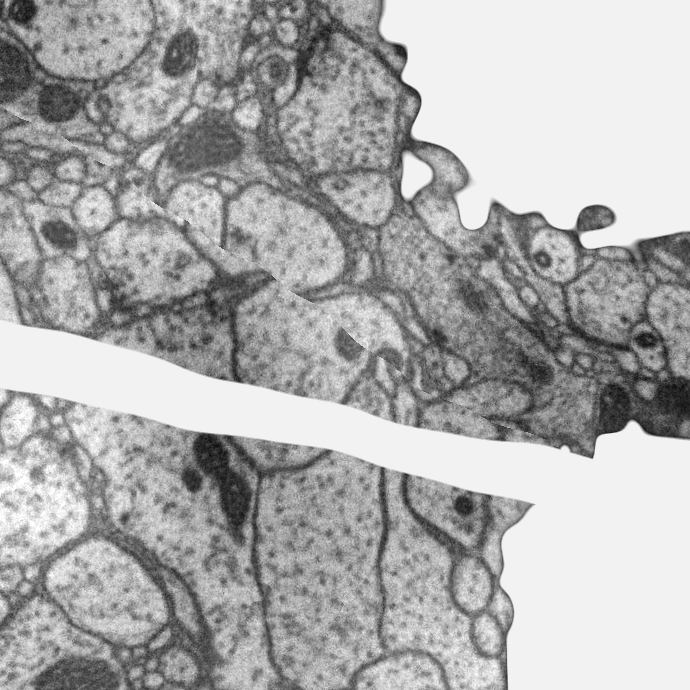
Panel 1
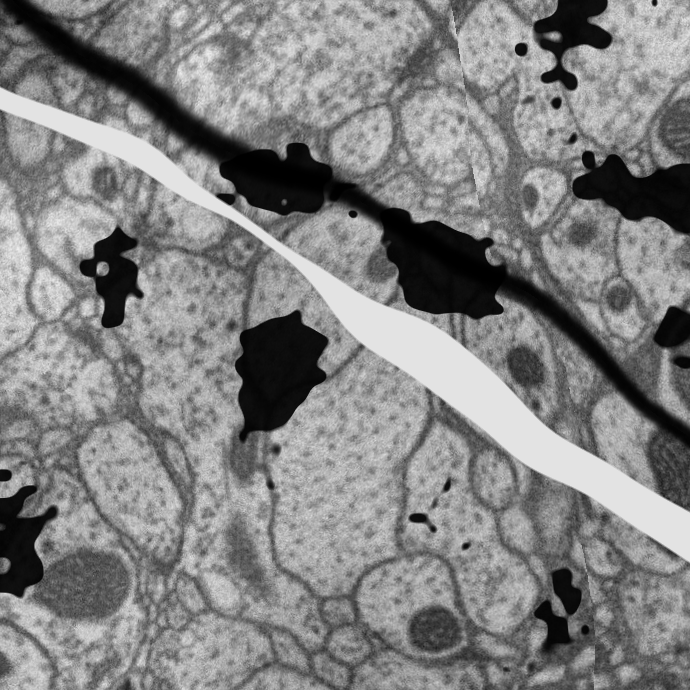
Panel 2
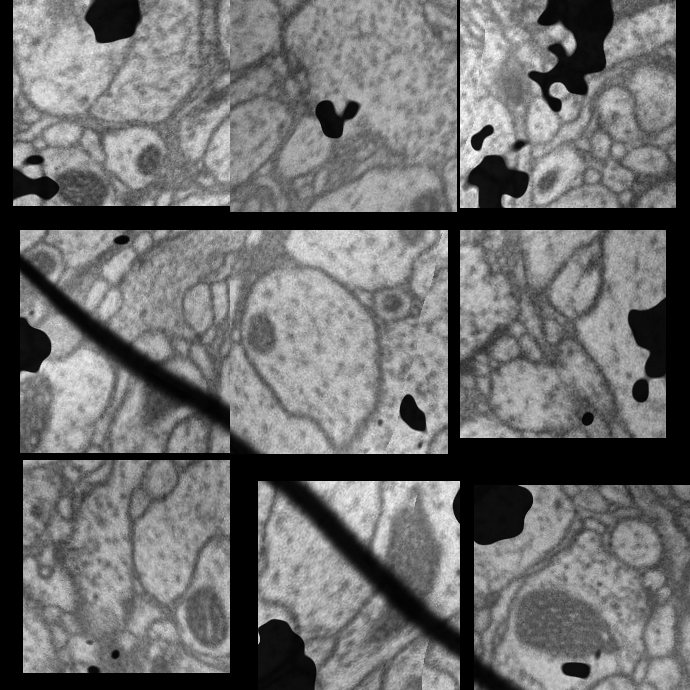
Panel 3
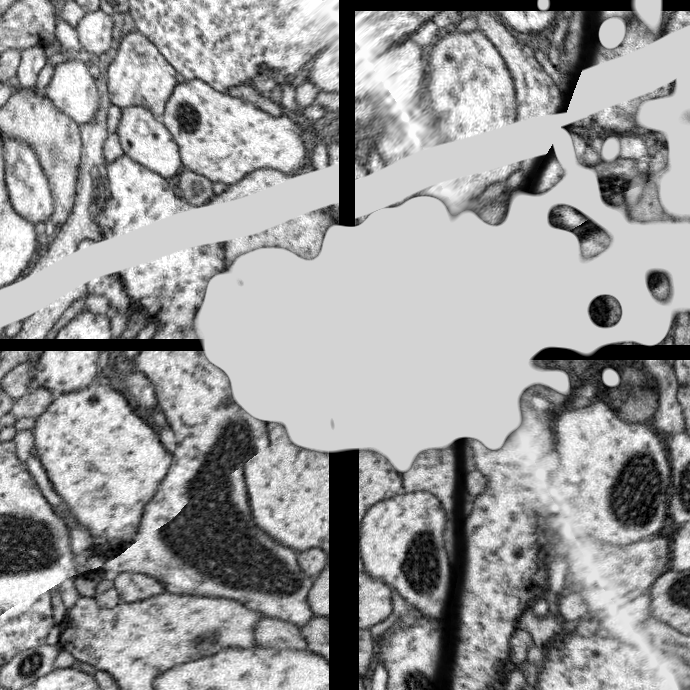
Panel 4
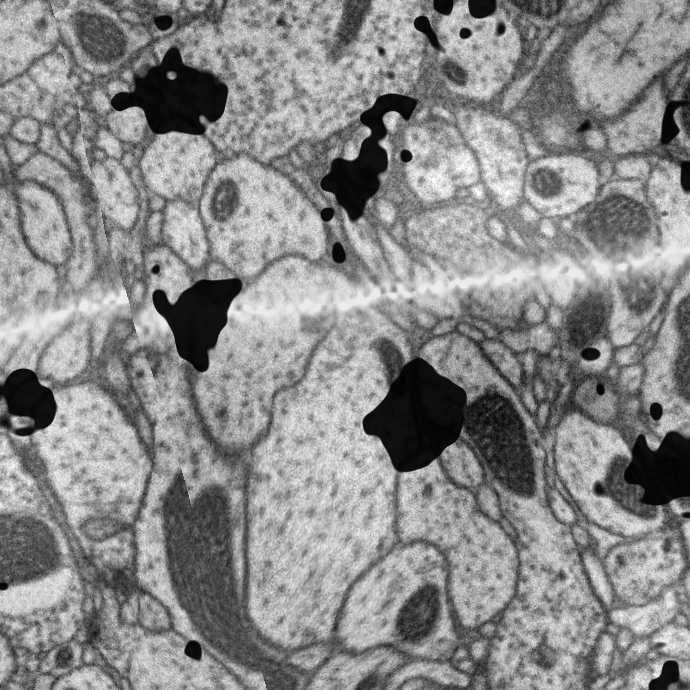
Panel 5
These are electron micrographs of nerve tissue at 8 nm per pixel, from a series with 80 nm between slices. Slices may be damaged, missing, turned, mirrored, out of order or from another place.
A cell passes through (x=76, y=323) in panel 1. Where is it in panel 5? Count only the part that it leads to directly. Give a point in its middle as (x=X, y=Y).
(x=44, y=170)

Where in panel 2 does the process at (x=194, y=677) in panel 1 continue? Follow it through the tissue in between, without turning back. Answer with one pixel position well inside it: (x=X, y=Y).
(x=190, y=595)

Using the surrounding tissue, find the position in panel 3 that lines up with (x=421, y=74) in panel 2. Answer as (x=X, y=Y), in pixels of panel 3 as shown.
(x=289, y=83)

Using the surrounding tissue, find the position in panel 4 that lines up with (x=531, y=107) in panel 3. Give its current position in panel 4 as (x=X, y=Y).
(x=107, y=30)

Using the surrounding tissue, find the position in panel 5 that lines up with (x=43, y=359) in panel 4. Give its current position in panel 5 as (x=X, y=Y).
(x=38, y=355)

